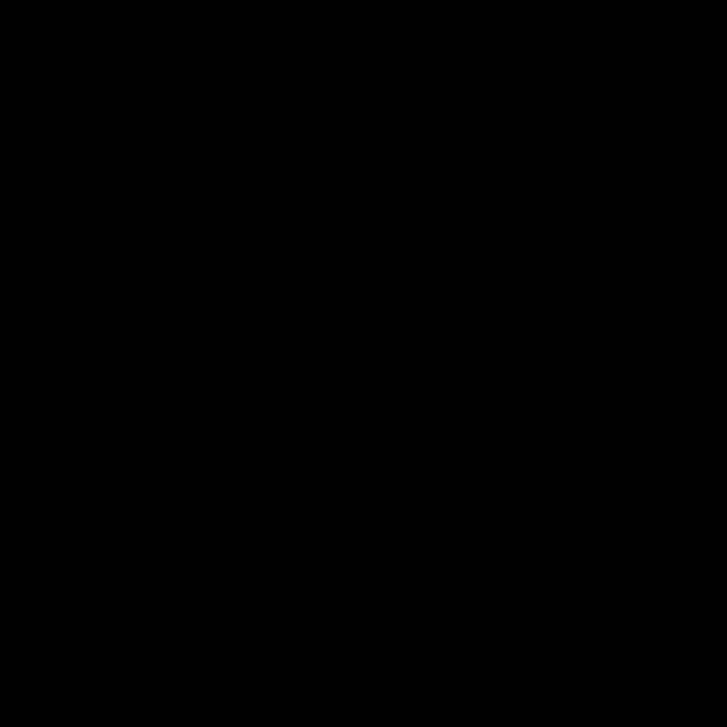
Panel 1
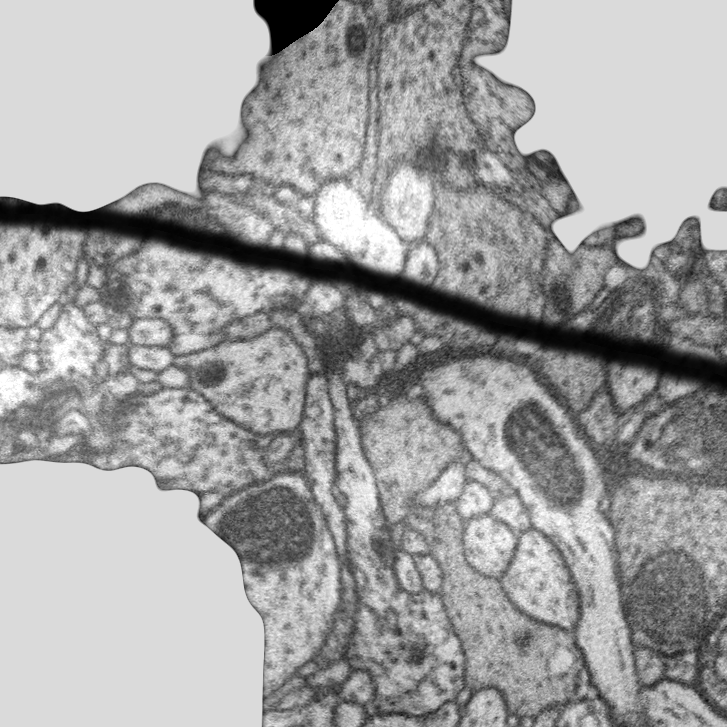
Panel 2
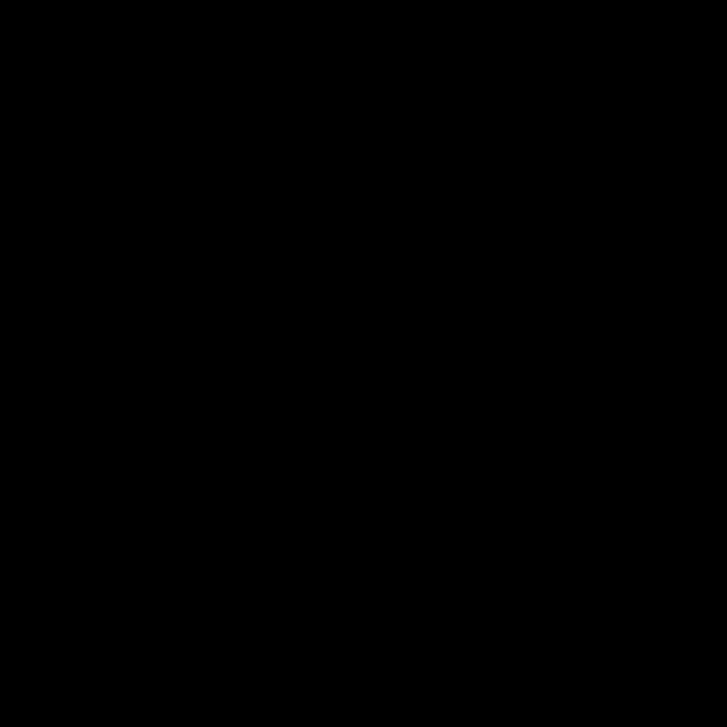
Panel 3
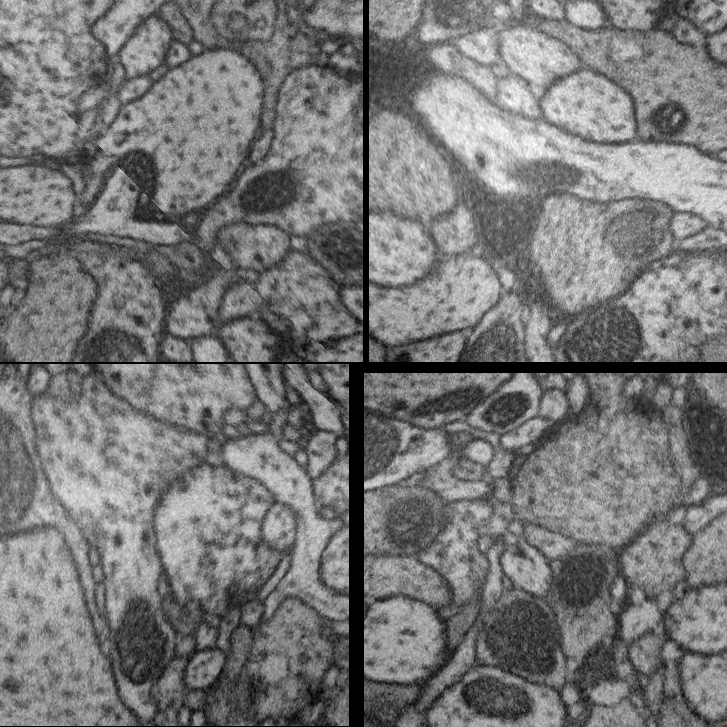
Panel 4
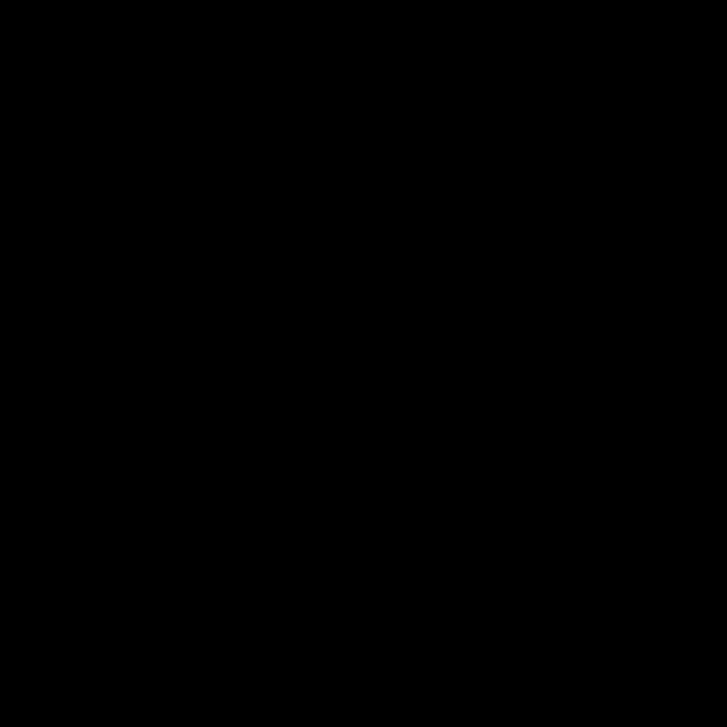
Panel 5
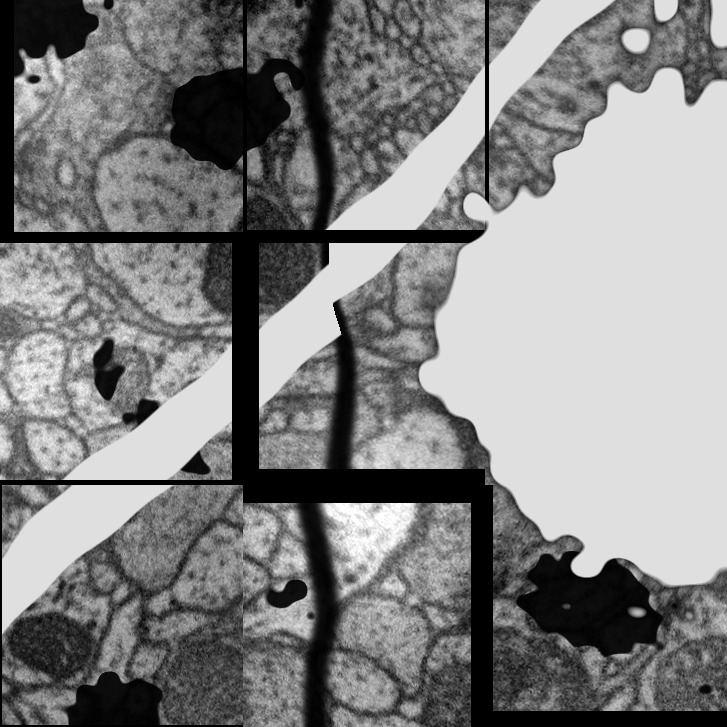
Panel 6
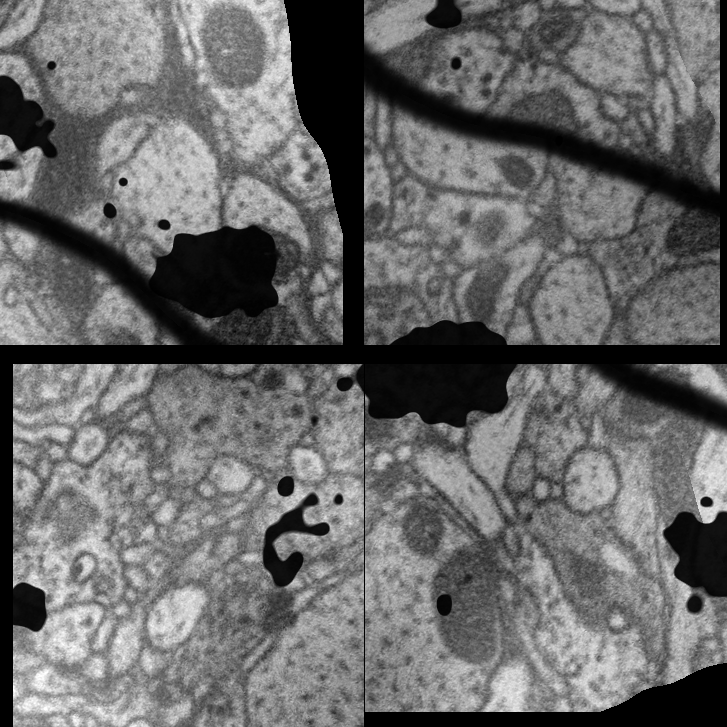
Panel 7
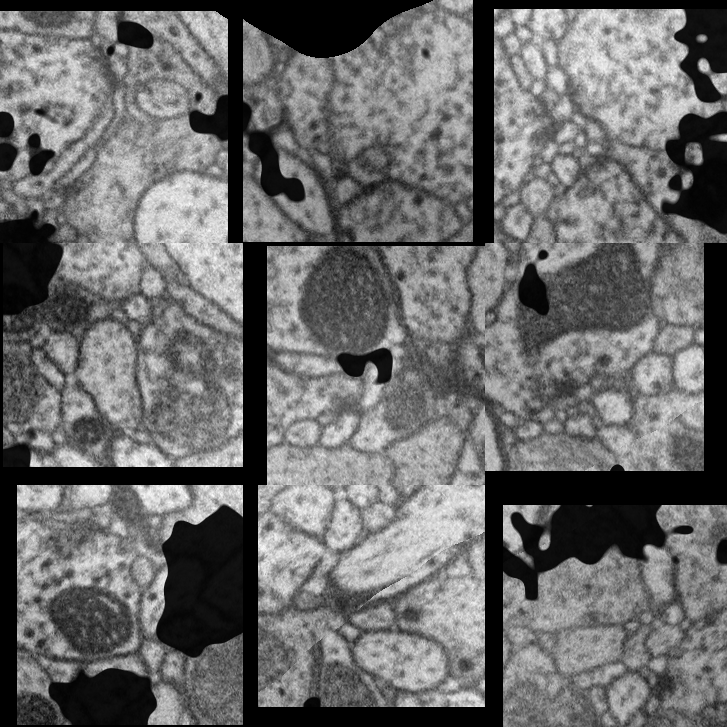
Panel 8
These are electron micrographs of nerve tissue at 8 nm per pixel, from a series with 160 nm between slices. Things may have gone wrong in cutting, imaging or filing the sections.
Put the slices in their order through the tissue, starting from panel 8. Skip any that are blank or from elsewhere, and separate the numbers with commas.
8, 6, 2, 4, 7

